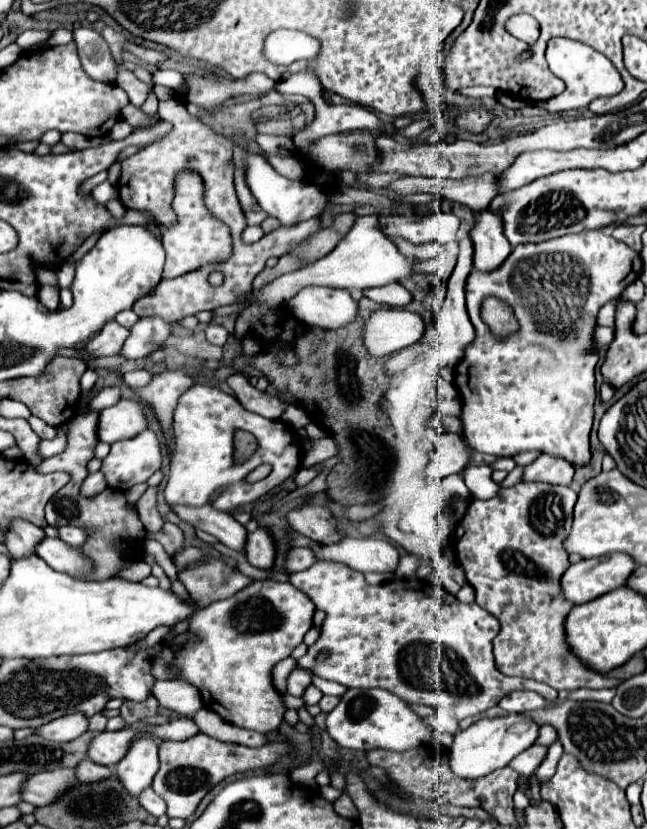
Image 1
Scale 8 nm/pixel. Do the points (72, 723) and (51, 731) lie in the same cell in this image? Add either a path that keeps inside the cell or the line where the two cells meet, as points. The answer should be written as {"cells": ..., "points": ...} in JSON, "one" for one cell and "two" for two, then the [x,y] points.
{"cells":"one","points":[[61,727]]}

